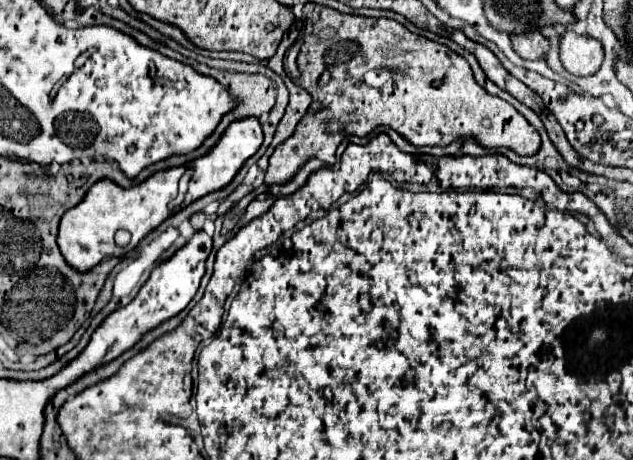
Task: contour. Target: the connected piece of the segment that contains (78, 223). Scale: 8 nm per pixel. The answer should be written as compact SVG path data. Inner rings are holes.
M171 168L153 174L143 184L137 184L129 190L121 190L121 186L113 186L113 182L99 182L97 186L93 186L87 198L75 208L67 210L61 218L57 246L65 262L77 272L89 272L107 256L125 256L127 252L131 252L139 244L139 240L143 240L161 222L173 216L173 210L169 212L167 204L177 196L177 182L181 176L183 176L183 168ZM119 228L131 232L131 242L125 248L117 248L113 242L113 236Z

